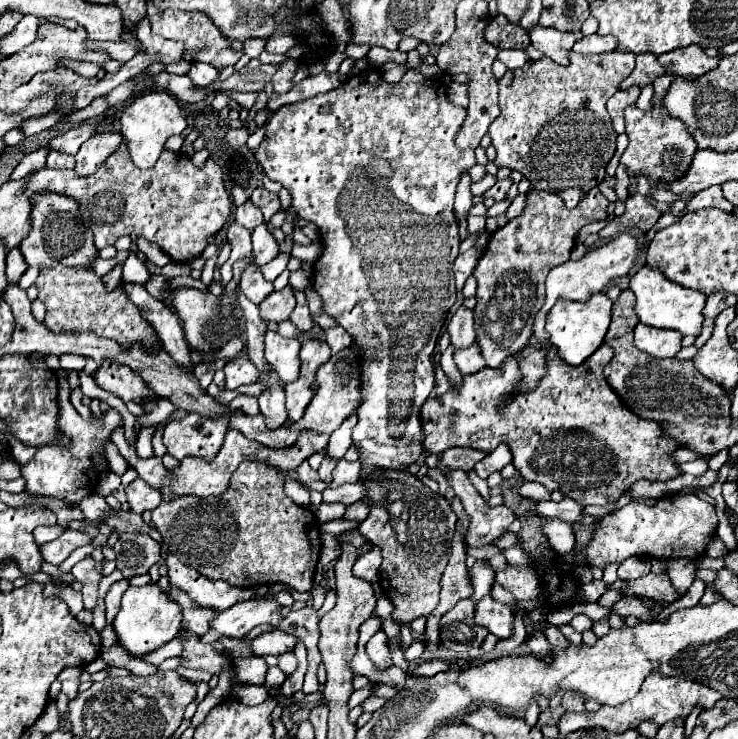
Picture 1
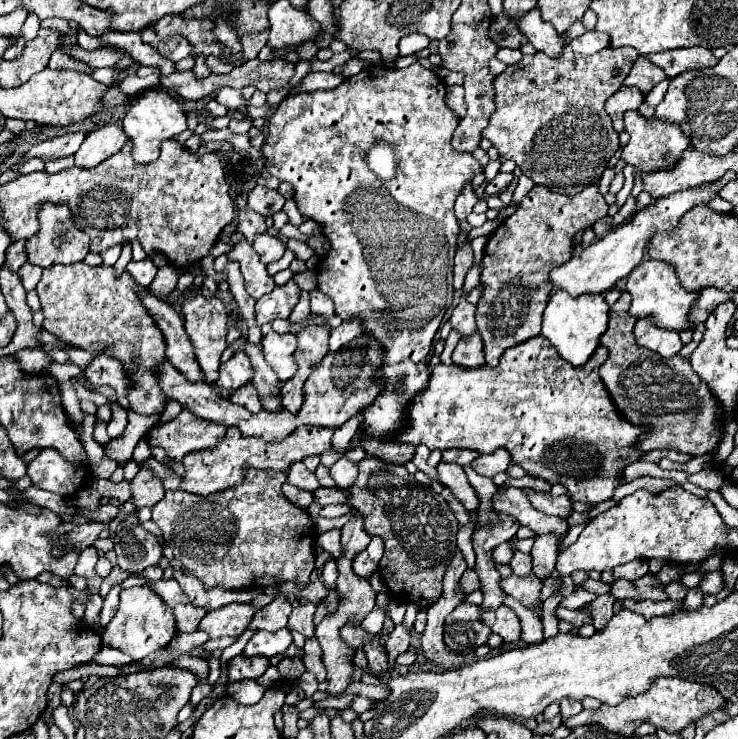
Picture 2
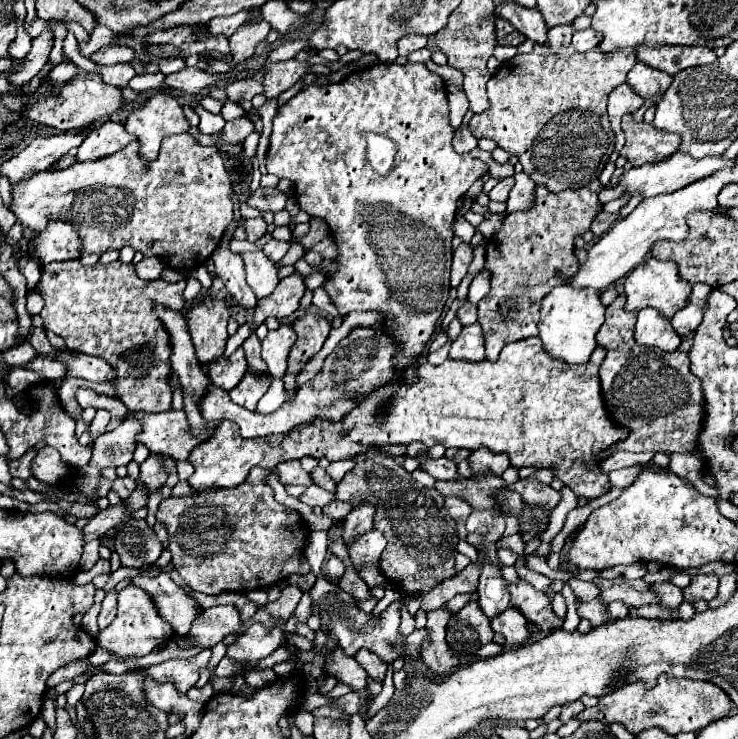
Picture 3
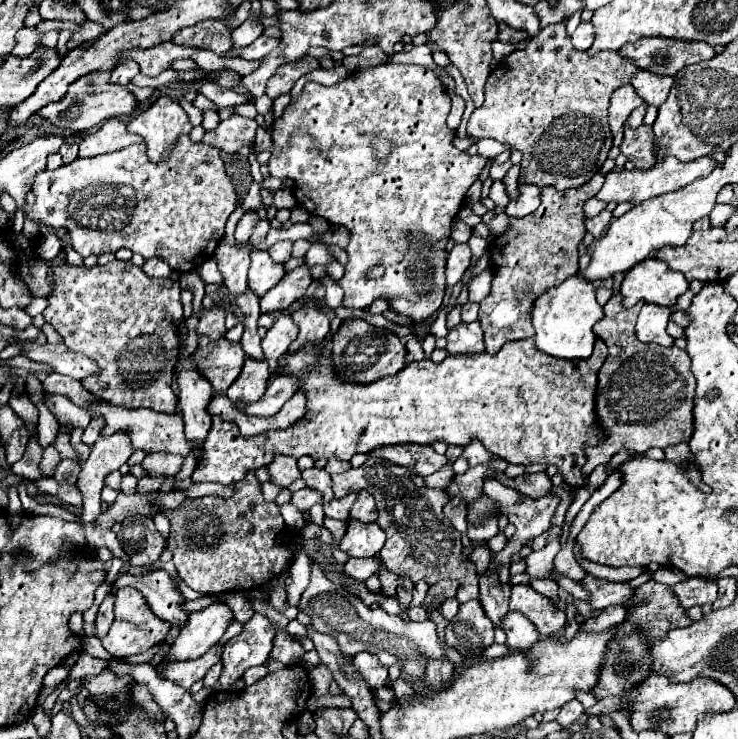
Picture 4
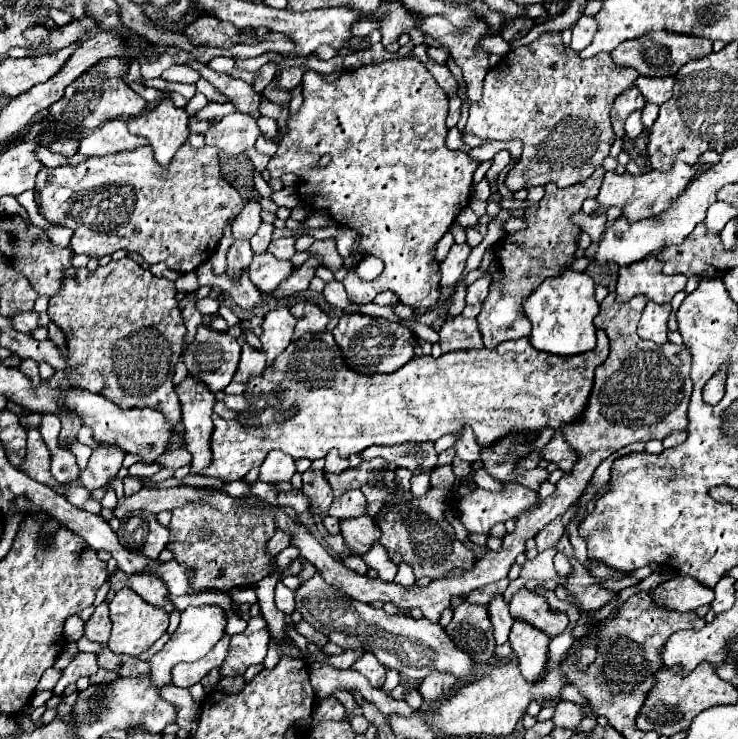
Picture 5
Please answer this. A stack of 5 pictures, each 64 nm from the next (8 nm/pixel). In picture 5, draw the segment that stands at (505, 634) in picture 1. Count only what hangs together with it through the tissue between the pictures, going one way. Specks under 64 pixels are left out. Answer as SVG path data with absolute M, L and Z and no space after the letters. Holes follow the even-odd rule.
M520 620L514 622L508 642L518 656L518 668L524 680L536 682L544 674L550 640L552 640L550 636L544 636L544 632L532 628L530 624Z

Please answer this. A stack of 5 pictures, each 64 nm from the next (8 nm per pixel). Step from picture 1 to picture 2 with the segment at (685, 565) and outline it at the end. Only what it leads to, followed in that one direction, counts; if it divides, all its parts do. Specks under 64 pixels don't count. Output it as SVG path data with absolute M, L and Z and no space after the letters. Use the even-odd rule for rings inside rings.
M674 580L674 582L664 586L664 592L668 592L668 600L684 600L688 588L682 586L678 580Z

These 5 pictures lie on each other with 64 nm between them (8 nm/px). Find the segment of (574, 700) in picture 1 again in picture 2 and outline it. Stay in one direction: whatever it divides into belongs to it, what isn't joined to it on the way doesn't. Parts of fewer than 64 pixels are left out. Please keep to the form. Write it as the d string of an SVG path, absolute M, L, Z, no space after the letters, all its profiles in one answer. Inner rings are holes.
M562 700L560 702L560 716L566 720L568 716L572 714L578 714L582 710L582 704L580 702L574 702L574 700Z

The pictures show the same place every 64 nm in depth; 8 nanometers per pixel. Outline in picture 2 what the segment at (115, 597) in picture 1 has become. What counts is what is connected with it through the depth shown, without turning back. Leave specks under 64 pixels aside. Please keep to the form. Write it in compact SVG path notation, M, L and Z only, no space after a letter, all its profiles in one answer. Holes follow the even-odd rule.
M114 586L110 592L108 592L108 596L104 598L104 606L102 606L102 612L100 612L100 626L104 628L112 618L114 618L114 614L116 614L116 610L118 610L118 594L120 594L120 586Z

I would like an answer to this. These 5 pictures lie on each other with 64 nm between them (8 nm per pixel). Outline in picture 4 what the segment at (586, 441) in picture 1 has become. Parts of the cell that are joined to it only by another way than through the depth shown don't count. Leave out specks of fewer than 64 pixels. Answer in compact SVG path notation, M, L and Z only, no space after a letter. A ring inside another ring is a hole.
M526 338L526 340L514 340L514 342L508 342L500 348L500 352L496 354L488 354L486 350L476 354L476 356L446 356L440 364L424 358L420 362L410 362L406 364L398 374L394 376L388 376L388 378L380 378L376 382L368 382L368 384L360 384L360 382L344 382L338 374L336 374L336 368L332 364L332 342L330 340L324 340L320 342L316 348L300 348L296 352L288 352L284 354L284 360L280 360L280 368L270 376L270 382L276 378L276 376L294 376L298 382L300 382L300 388L304 390L306 394L306 416L304 420L298 420L296 424L292 424L292 428L284 428L284 430L276 430L276 432L264 432L264 434L258 434L258 436L250 436L250 438L244 438L240 436L238 428L234 422L224 422L220 420L218 416L212 416L212 428L210 428L210 434L202 446L202 462L198 464L198 468L194 470L192 474L192 480L194 482L215 482L218 484L232 484L232 482L240 482L250 470L256 470L260 466L266 466L274 454L288 454L288 456L294 456L294 458L300 458L300 456L310 456L314 460L318 458L340 458L340 460L350 460L354 454L362 452L370 452L374 448L380 448L380 446L394 446L394 444L408 444L408 442L414 442L414 444L432 444L436 440L444 440L448 444L456 444L456 446L464 446L468 444L472 438L480 440L484 444L484 448L488 448L488 452L504 458L504 460L510 460L510 464L534 464L534 462L540 462L540 464L554 464L558 466L560 474L564 476L564 482L570 484L570 486L582 486L586 480L582 478L580 474L580 468L584 466L586 462L586 454L584 454L584 444L598 444L602 434L600 434L600 428L596 426L596 416L594 416L594 392L596 392L596 374L600 370L600 366L604 364L606 360L606 344L604 340L596 340L596 346L594 346L594 352L588 360L562 360L562 358L554 358L554 356L548 356L544 352L540 352L534 344L534 338Z

